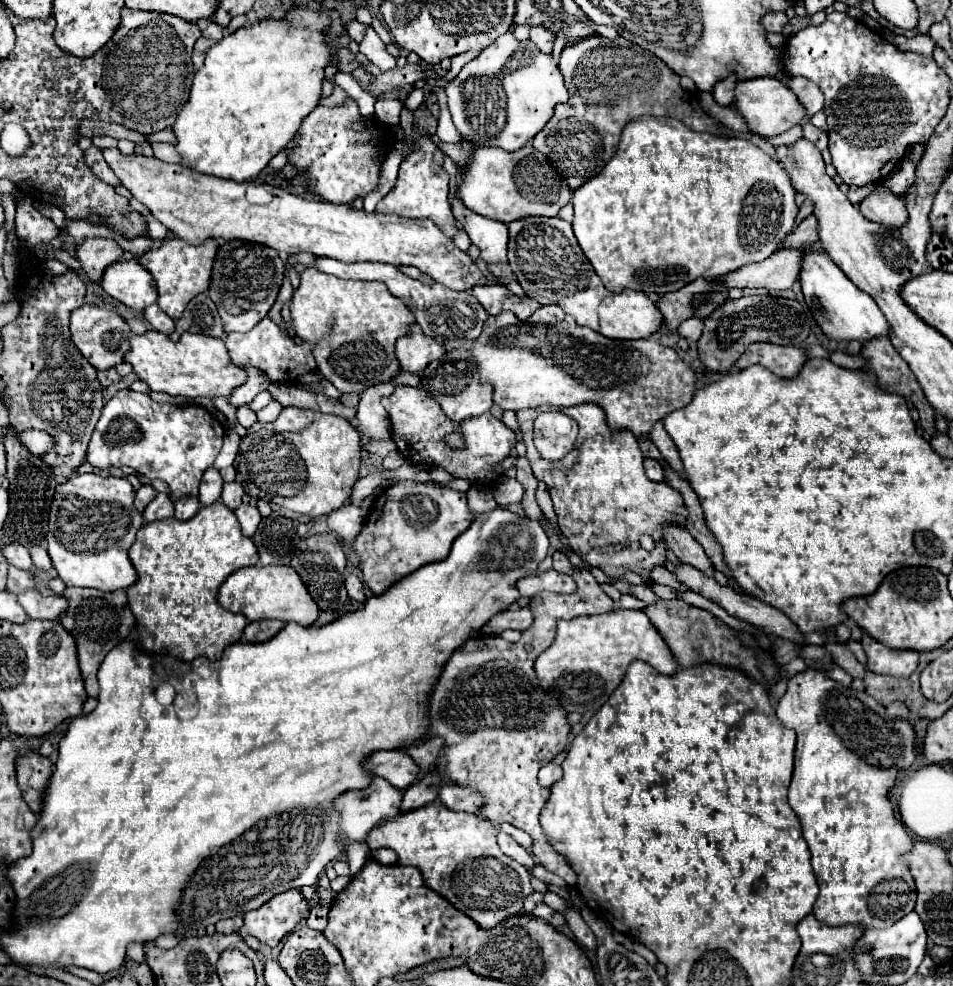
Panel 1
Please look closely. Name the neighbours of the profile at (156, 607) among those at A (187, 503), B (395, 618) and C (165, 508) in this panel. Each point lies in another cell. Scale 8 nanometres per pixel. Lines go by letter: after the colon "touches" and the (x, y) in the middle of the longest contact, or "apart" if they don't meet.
A: touches (189, 518)
B: touches (223, 652)
C: touches (158, 520)

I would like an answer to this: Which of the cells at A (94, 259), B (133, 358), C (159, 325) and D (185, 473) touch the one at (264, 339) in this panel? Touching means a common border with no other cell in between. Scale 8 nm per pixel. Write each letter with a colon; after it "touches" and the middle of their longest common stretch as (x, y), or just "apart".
A: apart
B: touches (230, 357)
C: apart
D: apart

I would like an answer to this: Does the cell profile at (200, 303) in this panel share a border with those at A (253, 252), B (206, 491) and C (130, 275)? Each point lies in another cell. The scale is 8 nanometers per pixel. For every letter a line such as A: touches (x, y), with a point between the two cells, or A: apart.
A: touches (217, 311)
B: apart
C: apart

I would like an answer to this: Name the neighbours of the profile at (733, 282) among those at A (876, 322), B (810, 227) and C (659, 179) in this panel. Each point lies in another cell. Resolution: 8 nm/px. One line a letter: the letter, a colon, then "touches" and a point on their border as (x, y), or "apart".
A: touches (801, 265)
B: touches (791, 247)
C: touches (746, 264)

